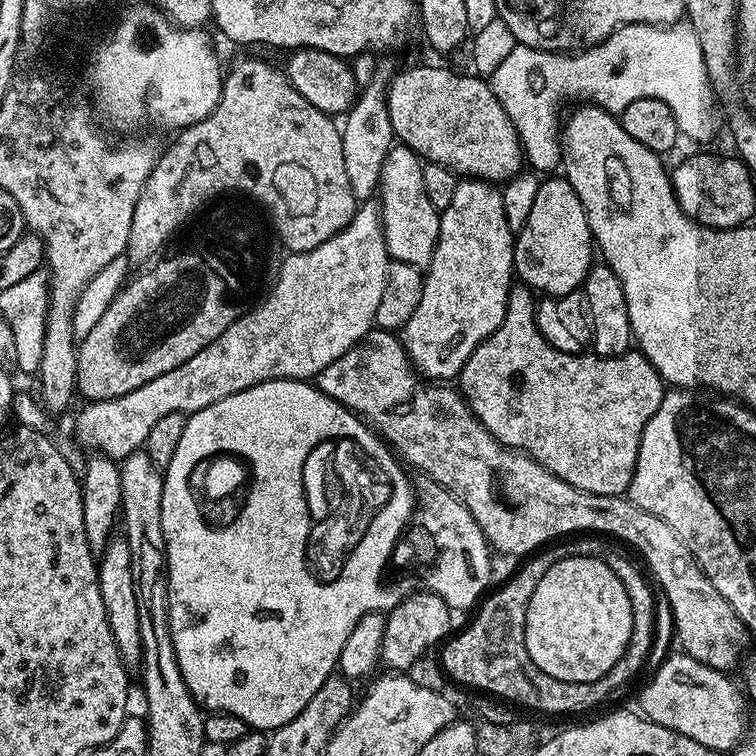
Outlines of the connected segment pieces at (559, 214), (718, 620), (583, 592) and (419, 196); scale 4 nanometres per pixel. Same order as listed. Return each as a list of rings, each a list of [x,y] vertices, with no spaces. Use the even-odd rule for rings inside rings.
[[[560,174],[541,179],[530,218],[526,218],[526,226],[522,226],[514,240],[515,275],[537,293],[544,292],[540,294],[545,297],[565,296],[577,291],[588,277],[588,269],[594,263],[592,252],[594,256],[592,231],[574,186]]]
[[[373,327],[357,344],[350,346],[350,350],[342,354],[342,358],[330,362],[326,370],[318,373],[314,377],[314,383],[327,396],[334,398],[344,407],[355,410],[365,421],[371,422],[405,465],[413,464],[414,467],[420,468],[416,470],[425,476],[431,476],[432,480],[442,485],[447,492],[453,492],[458,502],[462,502],[462,506],[466,506],[466,510],[474,514],[474,522],[478,522],[478,526],[484,531],[484,537],[497,553],[500,551],[508,556],[524,558],[573,534],[605,532],[608,536],[617,536],[618,539],[625,540],[634,551],[640,552],[641,558],[648,563],[647,571],[650,576],[652,571],[651,579],[658,588],[660,583],[659,591],[662,596],[664,591],[664,596],[668,599],[672,624],[676,627],[677,638],[680,639],[679,651],[719,672],[731,673],[732,667],[741,663],[740,655],[750,639],[748,628],[734,610],[734,606],[730,606],[730,602],[726,602],[726,598],[722,598],[722,594],[714,590],[710,578],[706,578],[682,538],[678,538],[678,534],[674,534],[674,530],[670,530],[670,526],[666,526],[662,518],[642,510],[624,496],[599,496],[578,490],[554,473],[548,472],[527,452],[500,444],[494,434],[490,434],[490,430],[482,426],[482,422],[473,414],[455,387],[444,382],[429,382],[413,368],[401,337],[395,331]]]
[[[566,556],[542,574],[526,610],[526,650],[537,673],[562,682],[594,682],[622,658],[632,633],[632,611],[626,586],[614,574],[607,559],[598,556]]]
[[[396,142],[382,162],[378,201],[380,203],[381,224],[384,227],[386,250],[395,262],[406,262],[410,266],[426,270],[434,258],[440,229],[440,213],[430,206],[422,183],[424,164],[412,148]]]

